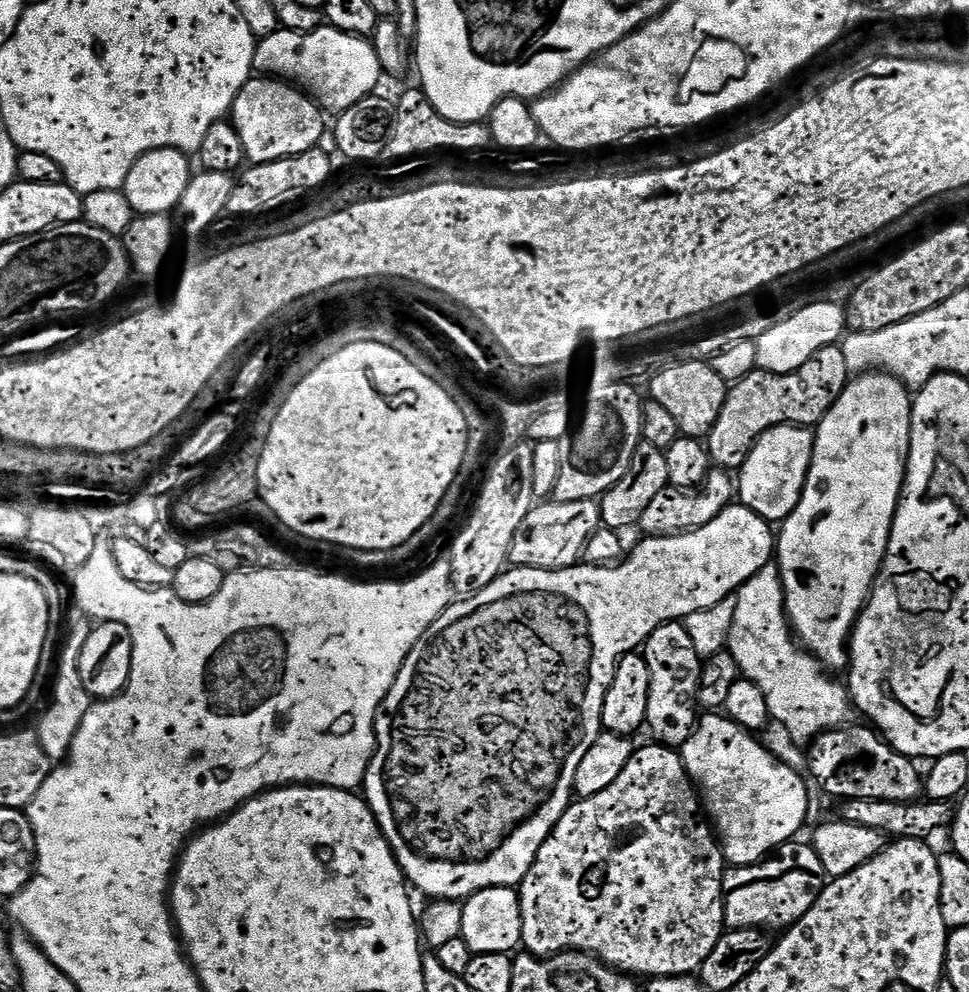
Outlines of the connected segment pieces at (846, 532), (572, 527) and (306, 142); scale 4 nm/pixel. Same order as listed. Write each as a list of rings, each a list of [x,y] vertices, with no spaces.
[[[873,370],[849,379],[848,385],[844,387],[838,398],[838,402],[834,402],[834,406],[830,406],[826,418],[822,418],[819,424],[815,425],[814,454],[810,462],[804,493],[798,502],[798,506],[794,506],[794,510],[778,528],[774,563],[780,570],[780,581],[784,587],[784,610],[788,613],[789,625],[798,637],[799,643],[829,670],[847,669],[852,627],[856,625],[856,619],[860,617],[860,611],[863,610],[864,603],[868,601],[868,596],[872,593],[872,585],[876,582],[880,567],[884,565],[884,555],[888,549],[888,539],[892,533],[892,523],[896,517],[896,507],[900,501],[900,491],[904,488],[904,478],[908,466],[908,447],[912,433],[912,401],[910,389],[890,372]]]
[[[579,500],[578,502],[537,503],[522,518],[522,526],[518,526],[518,534],[514,534],[514,542],[508,555],[509,565],[518,568],[541,568],[553,572],[555,568],[572,568],[581,563],[584,547],[590,534],[601,527],[600,505],[596,500]]]
[[[279,78],[248,80],[238,98],[234,98],[230,113],[230,122],[242,138],[245,157],[252,164],[265,164],[278,158],[306,154],[311,148],[317,147],[324,137],[324,119],[325,113],[309,93]]]

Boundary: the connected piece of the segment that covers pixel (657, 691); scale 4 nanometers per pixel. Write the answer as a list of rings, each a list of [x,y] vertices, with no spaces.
[[[673,622],[658,626],[654,634],[642,645],[646,666],[650,666],[650,702],[646,706],[646,728],[652,731],[651,739],[665,748],[683,749],[698,723],[698,697],[702,657],[694,650],[690,634],[683,623]]]

